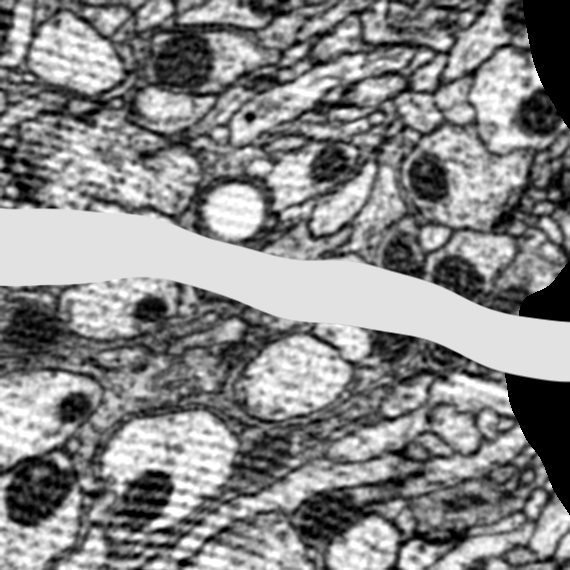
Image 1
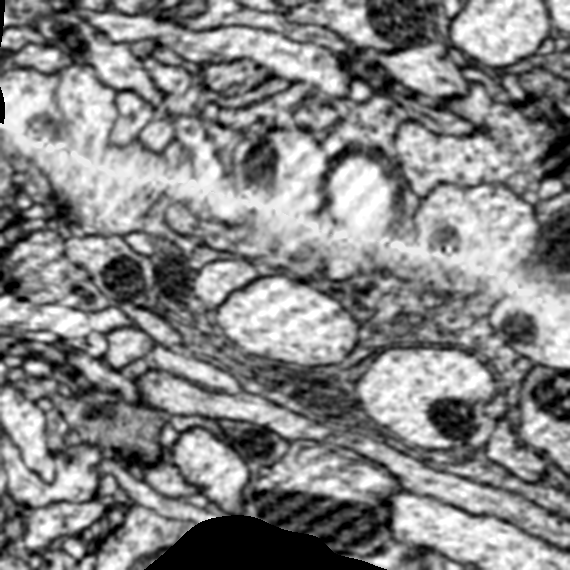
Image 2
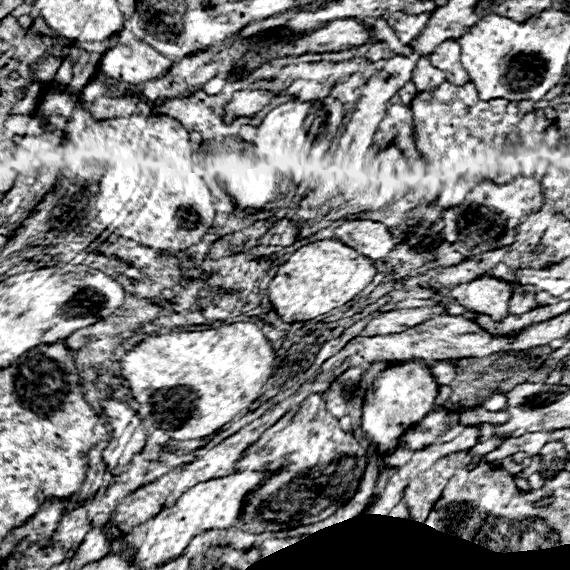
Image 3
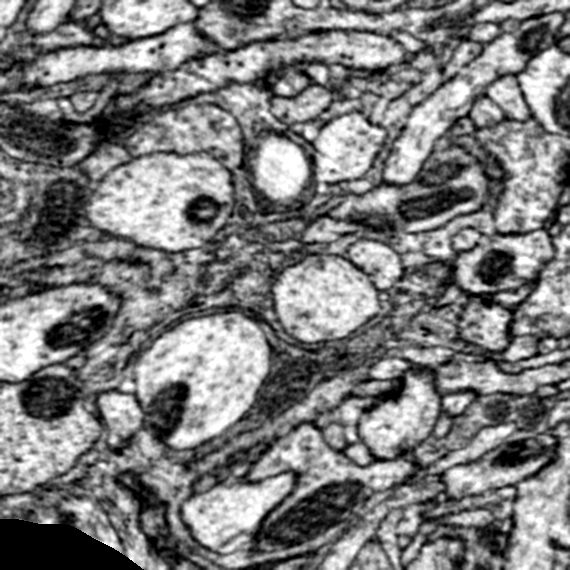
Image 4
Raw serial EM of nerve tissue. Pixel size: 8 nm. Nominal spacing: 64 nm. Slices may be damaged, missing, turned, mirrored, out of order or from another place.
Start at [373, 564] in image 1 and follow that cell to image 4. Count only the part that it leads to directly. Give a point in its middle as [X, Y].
[400, 422]

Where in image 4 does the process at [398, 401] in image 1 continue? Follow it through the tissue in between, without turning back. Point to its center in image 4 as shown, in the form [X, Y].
[509, 299]

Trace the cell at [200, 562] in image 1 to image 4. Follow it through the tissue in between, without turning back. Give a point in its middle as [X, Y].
[327, 497]

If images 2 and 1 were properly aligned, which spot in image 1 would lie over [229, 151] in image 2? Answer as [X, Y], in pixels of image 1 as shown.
[357, 147]

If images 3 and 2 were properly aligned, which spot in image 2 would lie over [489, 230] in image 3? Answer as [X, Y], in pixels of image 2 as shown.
[120, 281]

